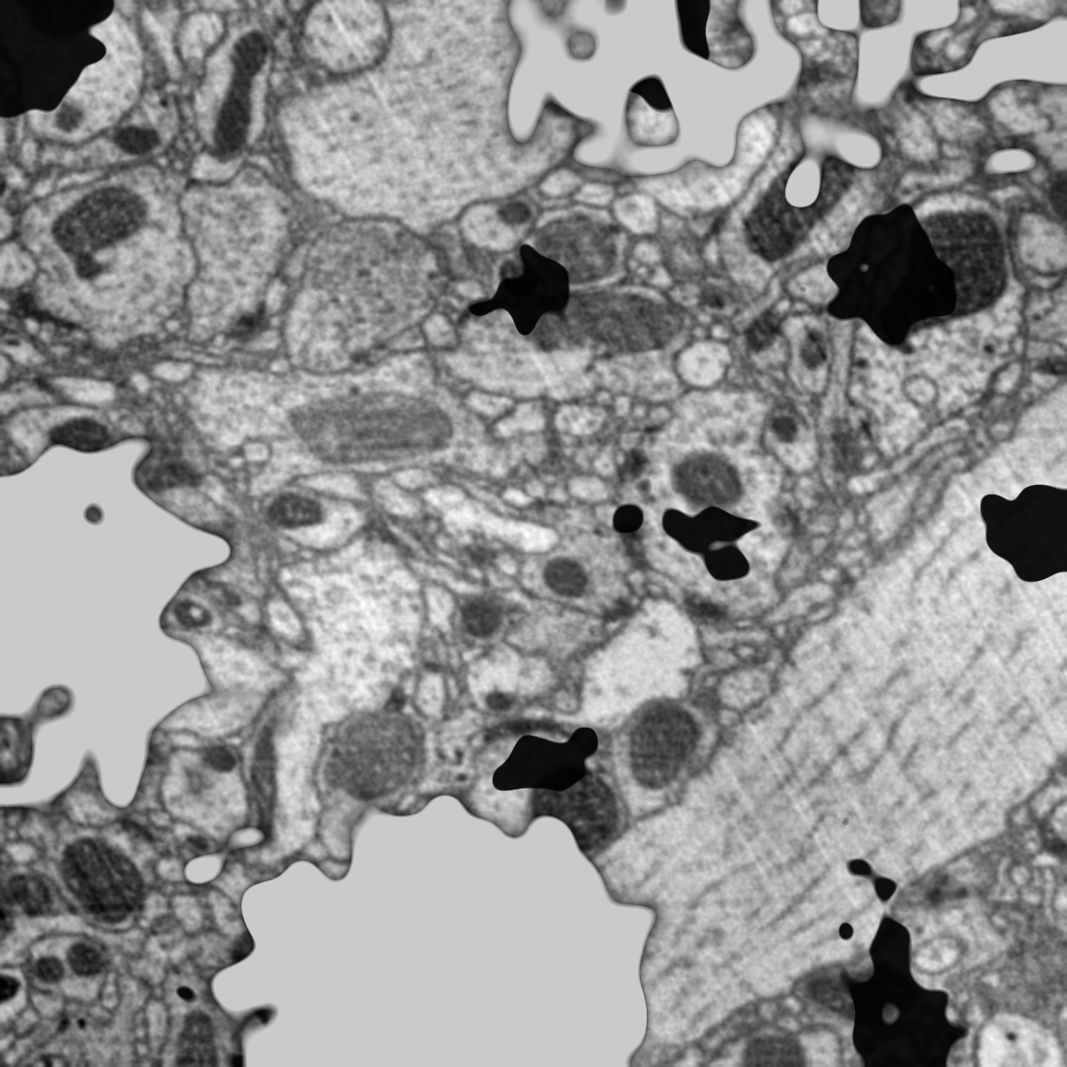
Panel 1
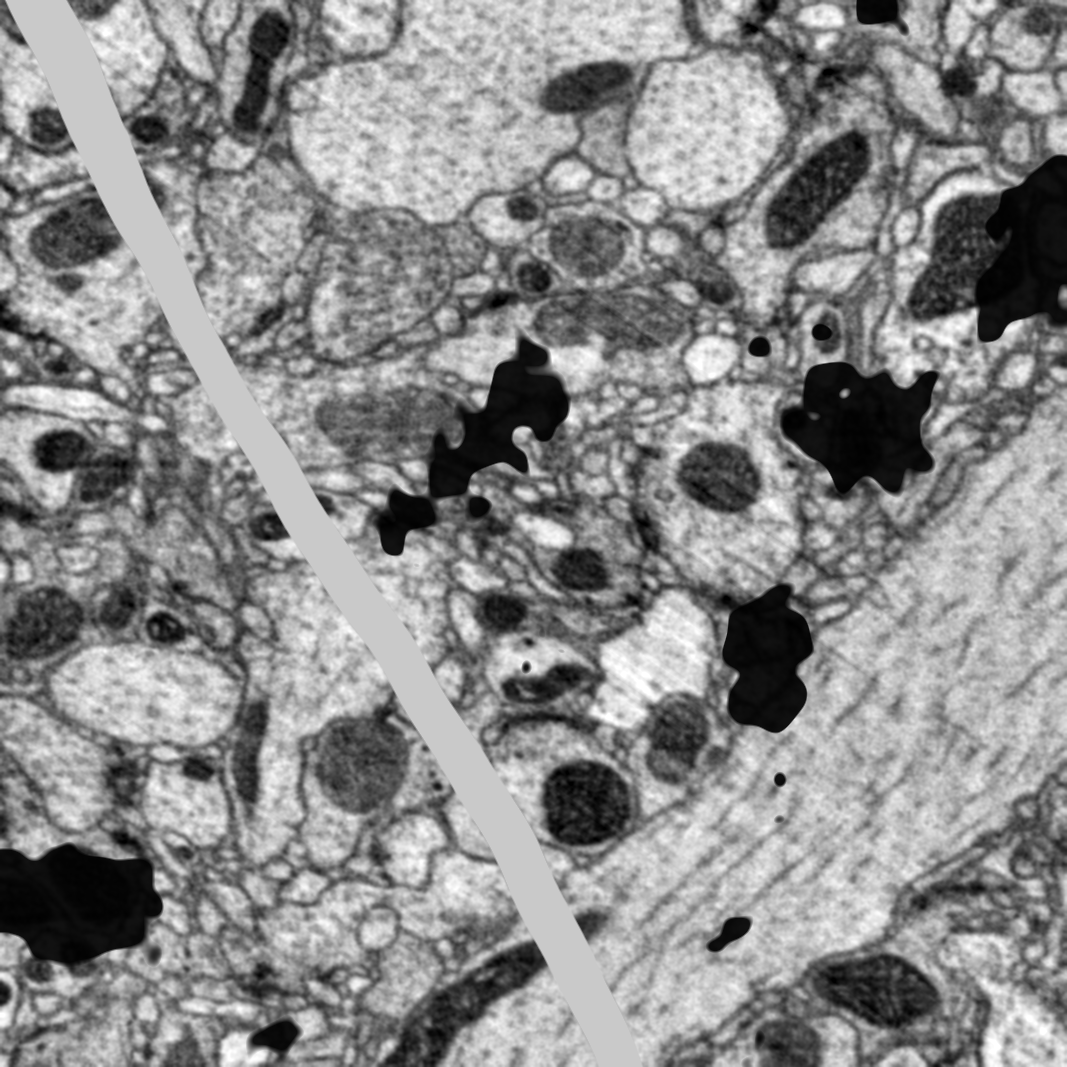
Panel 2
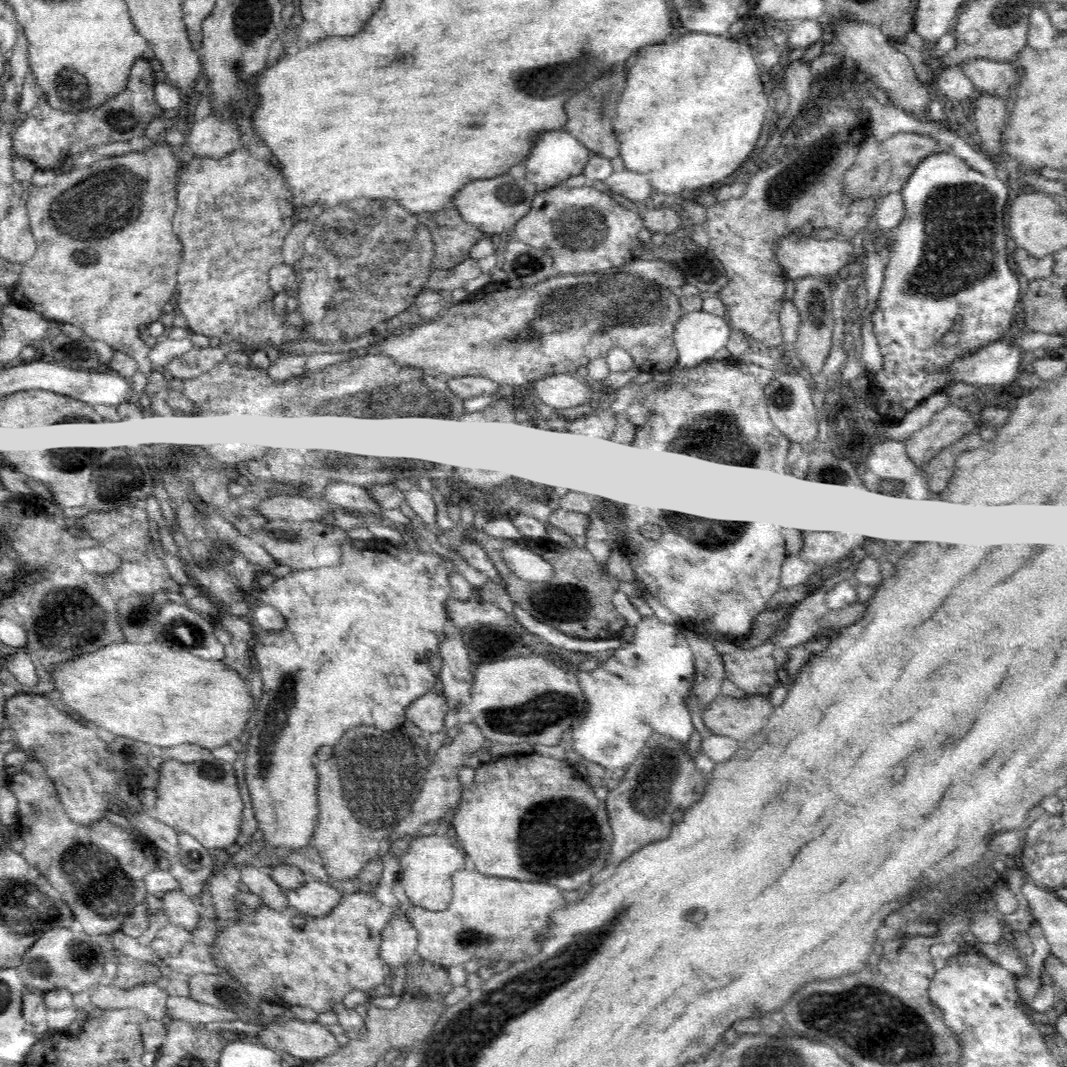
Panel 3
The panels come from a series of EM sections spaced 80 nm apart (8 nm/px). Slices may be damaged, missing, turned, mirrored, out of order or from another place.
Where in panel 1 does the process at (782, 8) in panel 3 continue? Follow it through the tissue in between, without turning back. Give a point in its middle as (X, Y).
(810, 25)

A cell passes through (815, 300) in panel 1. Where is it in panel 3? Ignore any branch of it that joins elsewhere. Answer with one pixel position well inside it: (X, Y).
(800, 256)

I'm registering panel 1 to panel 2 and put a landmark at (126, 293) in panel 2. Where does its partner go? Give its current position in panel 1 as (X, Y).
(143, 284)

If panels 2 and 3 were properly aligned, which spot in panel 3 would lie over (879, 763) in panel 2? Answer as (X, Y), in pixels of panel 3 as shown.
(862, 795)

